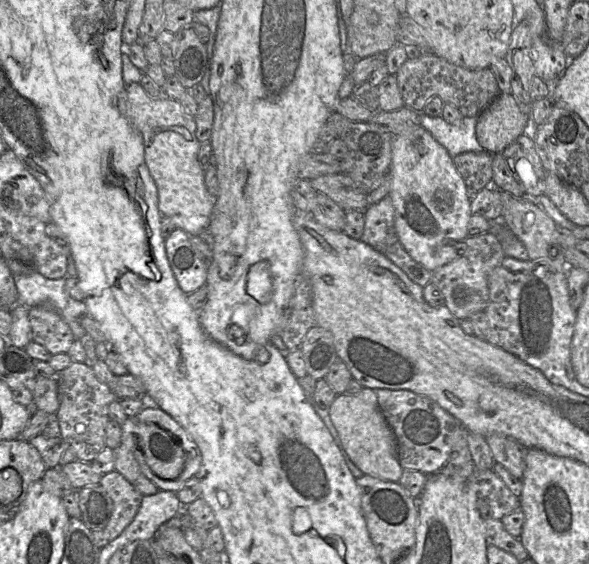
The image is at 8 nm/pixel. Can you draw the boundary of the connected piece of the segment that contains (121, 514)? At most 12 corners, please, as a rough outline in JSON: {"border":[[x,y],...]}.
{"border":[[116,470],[99,484],[112,501],[103,532],[112,541],[133,521],[143,496]]}

